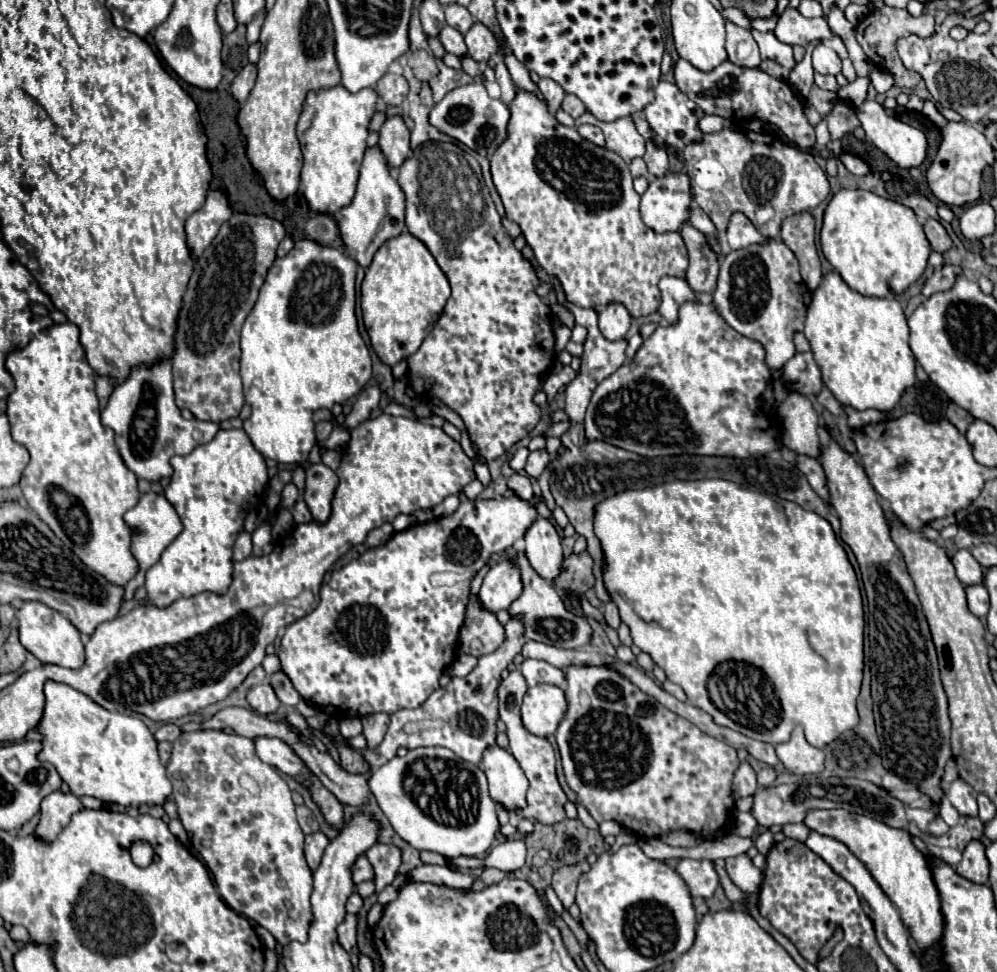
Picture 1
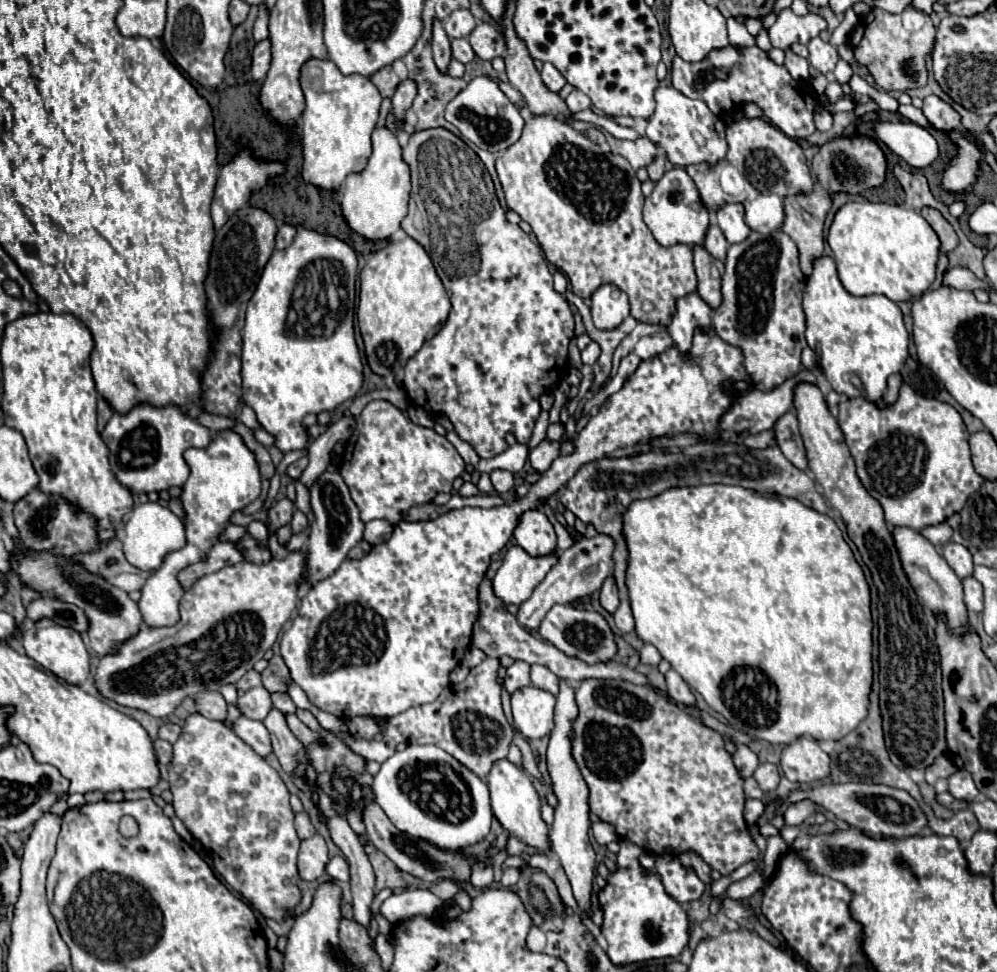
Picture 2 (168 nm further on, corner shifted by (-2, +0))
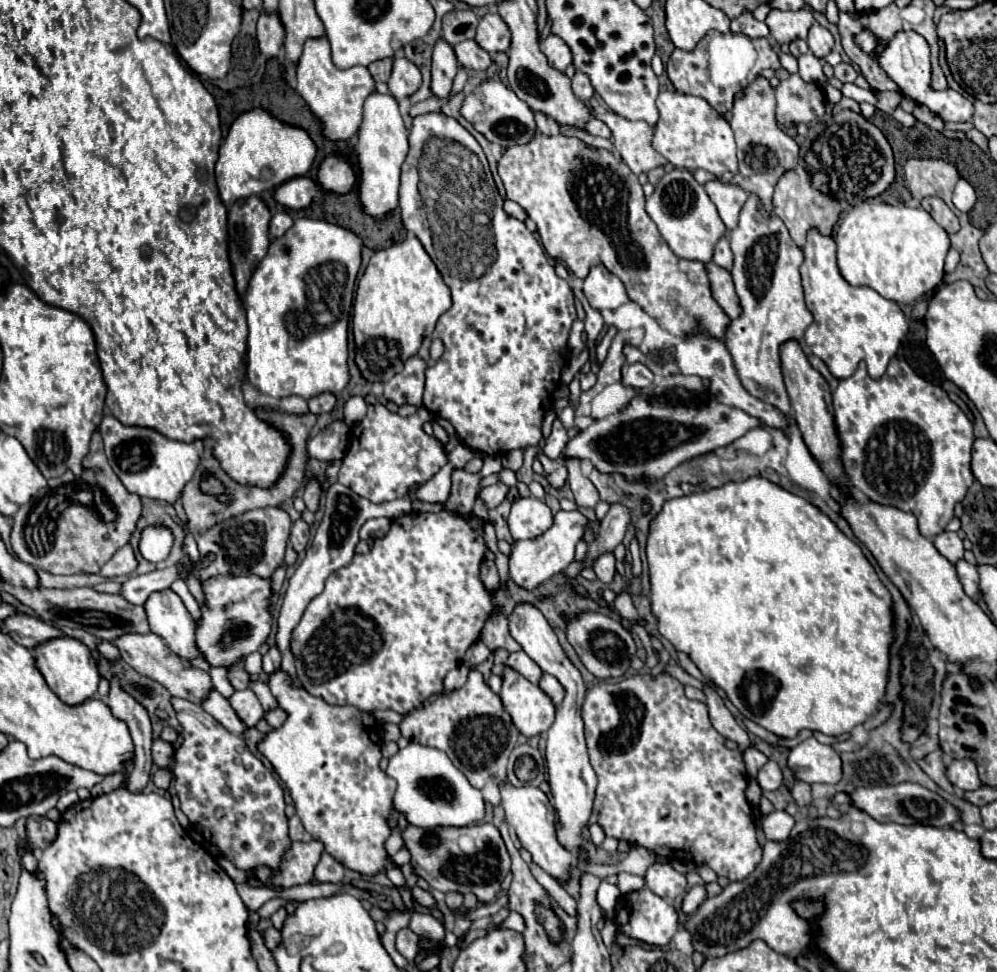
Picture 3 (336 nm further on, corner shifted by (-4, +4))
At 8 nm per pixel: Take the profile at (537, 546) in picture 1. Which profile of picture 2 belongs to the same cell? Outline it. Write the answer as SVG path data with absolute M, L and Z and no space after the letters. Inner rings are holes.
M542 509L524 511L518 517L518 527L514 529L516 543L530 555L548 555L556 549L556 533Z

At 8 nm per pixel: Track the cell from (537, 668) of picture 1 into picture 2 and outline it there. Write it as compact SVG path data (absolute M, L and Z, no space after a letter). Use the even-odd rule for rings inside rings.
M532 665L532 685L552 695L558 693L558 677L548 667L542 665Z

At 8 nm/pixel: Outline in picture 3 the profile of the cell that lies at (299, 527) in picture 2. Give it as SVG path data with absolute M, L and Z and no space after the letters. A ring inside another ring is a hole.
M298 519L294 525L292 525L292 533L290 533L290 543L292 547L300 553L306 545L308 545L308 539L310 539L310 527L304 519Z

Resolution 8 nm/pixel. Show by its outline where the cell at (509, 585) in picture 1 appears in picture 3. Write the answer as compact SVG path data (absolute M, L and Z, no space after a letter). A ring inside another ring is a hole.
M558 511L554 515L554 525L540 539L516 541L510 553L510 579L522 589L534 591L552 575L558 575L560 571L564 571L568 563L574 561L576 541L582 539L584 525L586 525L586 517L580 511Z

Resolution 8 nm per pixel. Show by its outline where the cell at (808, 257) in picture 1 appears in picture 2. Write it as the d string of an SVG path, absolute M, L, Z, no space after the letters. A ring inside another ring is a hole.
M854 135L854 137L834 137L820 145L818 153L812 157L810 173L814 177L812 193L808 195L788 195L784 199L784 211L786 219L782 225L782 231L798 245L800 251L800 269L804 275L812 273L812 259L820 257L824 251L824 219L826 213L832 207L832 195L834 193L848 193L848 195L860 195L866 189L884 185L886 179L886 157L876 141Z

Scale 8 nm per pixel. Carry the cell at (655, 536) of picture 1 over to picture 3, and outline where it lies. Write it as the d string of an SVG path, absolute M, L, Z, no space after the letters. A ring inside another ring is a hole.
M750 477L740 483L724 483L702 493L692 493L676 499L668 499L648 527L646 557L650 571L650 607L658 619L658 631L668 639L676 651L686 653L696 667L714 685L724 689L732 705L742 717L758 723L760 727L776 733L778 737L796 737L802 729L820 731L824 735L836 737L848 733L854 725L864 723L876 713L880 699L886 691L886 671L888 671L888 647L892 643L892 599L888 589L878 579L874 567L864 557L862 549L848 539L836 523L830 521L818 507L810 501L770 483L764 477Z

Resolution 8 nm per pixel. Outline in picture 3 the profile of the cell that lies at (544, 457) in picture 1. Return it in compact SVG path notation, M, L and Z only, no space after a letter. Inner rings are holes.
M556 419L554 425L552 425L550 437L546 437L544 443L542 443L542 451L544 451L546 457L558 459L558 457L562 455L564 447L566 447L566 443L568 443L568 431L566 431L566 429L562 427L562 423Z

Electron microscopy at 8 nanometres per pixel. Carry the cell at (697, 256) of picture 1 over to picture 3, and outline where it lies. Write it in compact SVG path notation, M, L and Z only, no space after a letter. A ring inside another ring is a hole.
M706 263L706 273L710 279L710 289L712 289L712 297L714 301L724 309L724 313L734 319L736 315L740 315L740 305L738 305L738 297L734 291L734 283L732 277L726 269L718 267L716 263Z

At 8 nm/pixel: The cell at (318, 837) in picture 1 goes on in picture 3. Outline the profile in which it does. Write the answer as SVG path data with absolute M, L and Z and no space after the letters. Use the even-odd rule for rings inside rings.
M312 839L308 843L292 843L292 849L284 855L282 871L276 877L272 877L272 873L264 867L256 869L256 877L264 883L282 885L284 889L310 883L314 879L314 869L322 853L324 853L324 843L318 839Z

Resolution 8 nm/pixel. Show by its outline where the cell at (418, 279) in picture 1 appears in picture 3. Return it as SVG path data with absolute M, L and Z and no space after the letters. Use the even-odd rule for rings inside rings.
M412 233L388 249L378 249L366 265L354 299L352 327L356 363L362 375L372 383L384 383L400 373L404 363L418 353L428 325L436 323L436 319L450 307L450 289L442 281L442 275L422 243Z

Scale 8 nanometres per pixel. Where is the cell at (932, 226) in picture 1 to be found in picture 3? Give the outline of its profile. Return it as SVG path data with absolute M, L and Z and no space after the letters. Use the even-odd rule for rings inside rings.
M924 197L924 199L922 199L922 207L932 215L932 219L934 219L948 235L958 233L958 229L960 229L958 217L948 209L948 205L946 205L942 199Z

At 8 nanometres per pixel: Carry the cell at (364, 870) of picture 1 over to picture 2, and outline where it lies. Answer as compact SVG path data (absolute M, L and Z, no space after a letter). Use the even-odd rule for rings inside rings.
M332 857L326 865L326 873L336 879L336 881L348 881L350 879L350 871L348 871L348 863L342 857Z

